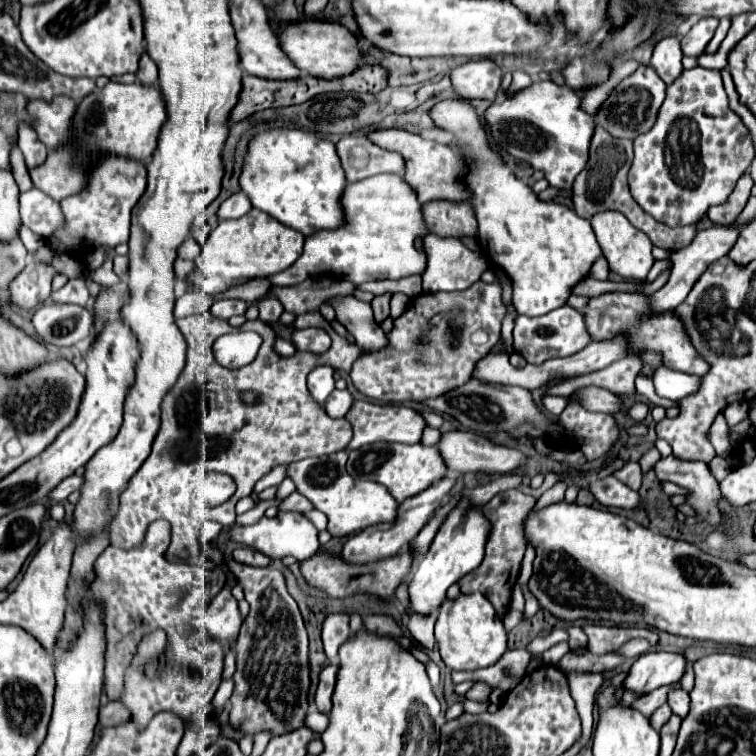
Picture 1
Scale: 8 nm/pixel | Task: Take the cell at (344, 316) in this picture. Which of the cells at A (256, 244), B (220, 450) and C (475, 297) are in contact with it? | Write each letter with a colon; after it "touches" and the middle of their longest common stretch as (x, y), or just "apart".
A: apart
B: touches (358, 347)
C: touches (381, 349)

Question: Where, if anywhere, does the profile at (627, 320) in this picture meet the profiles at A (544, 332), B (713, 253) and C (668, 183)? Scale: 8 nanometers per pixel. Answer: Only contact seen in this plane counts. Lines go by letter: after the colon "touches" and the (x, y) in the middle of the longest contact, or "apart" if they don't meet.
A: touches (586, 327)
B: touches (657, 311)
C: apart

